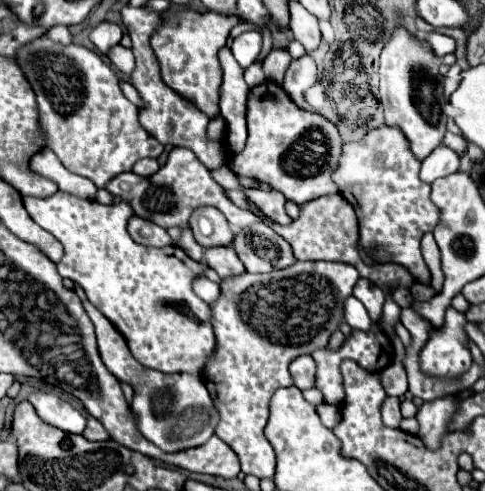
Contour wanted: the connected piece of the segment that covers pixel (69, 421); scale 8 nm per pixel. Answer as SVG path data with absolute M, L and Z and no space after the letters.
M35 391L29 395L29 401L33 403L37 415L45 423L49 423L65 433L83 433L85 417L77 409L73 409L67 401L59 399L57 395L45 393L45 391Z

